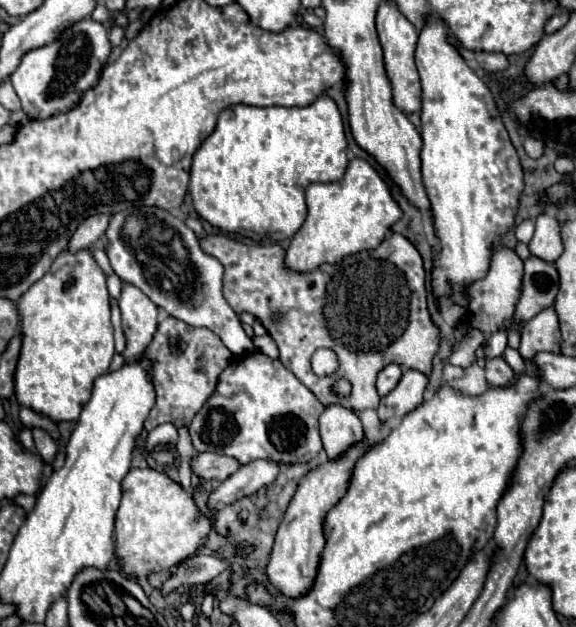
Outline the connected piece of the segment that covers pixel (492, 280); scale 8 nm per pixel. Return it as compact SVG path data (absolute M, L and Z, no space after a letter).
M499 244L493 252L489 274L469 288L469 320L471 320L471 326L479 328L485 336L493 334L499 328L509 330L513 326L511 316L515 312L515 304L517 304L519 294L521 294L521 278L523 278L523 262L519 260L519 256L513 250Z

